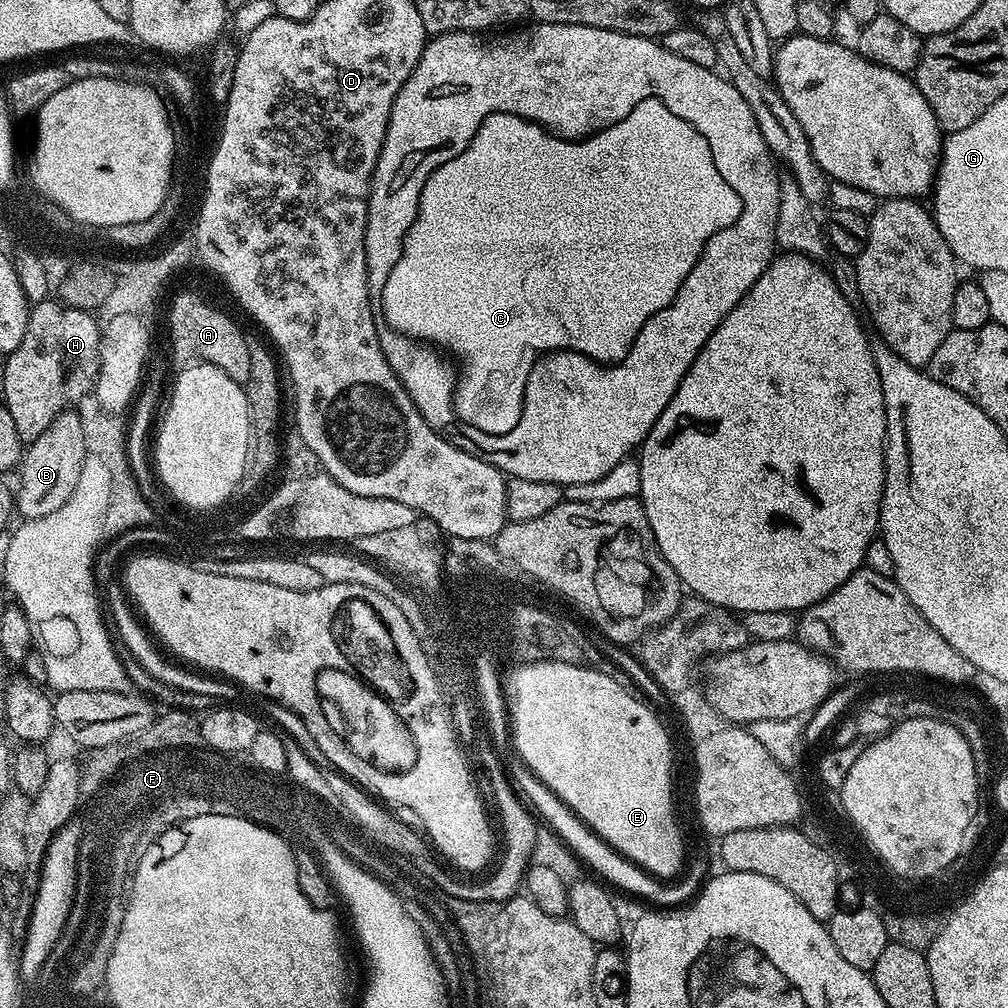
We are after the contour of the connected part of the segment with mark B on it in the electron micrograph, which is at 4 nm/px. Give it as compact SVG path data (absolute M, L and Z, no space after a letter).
M76 410L60 412L58 418L54 418L54 422L50 422L50 426L46 426L46 430L25 447L18 465L22 486L14 493L16 512L22 514L24 520L54 514L54 510L58 510L58 506L65 504L70 494L74 494L78 477L82 475L84 459L88 456L80 415Z

